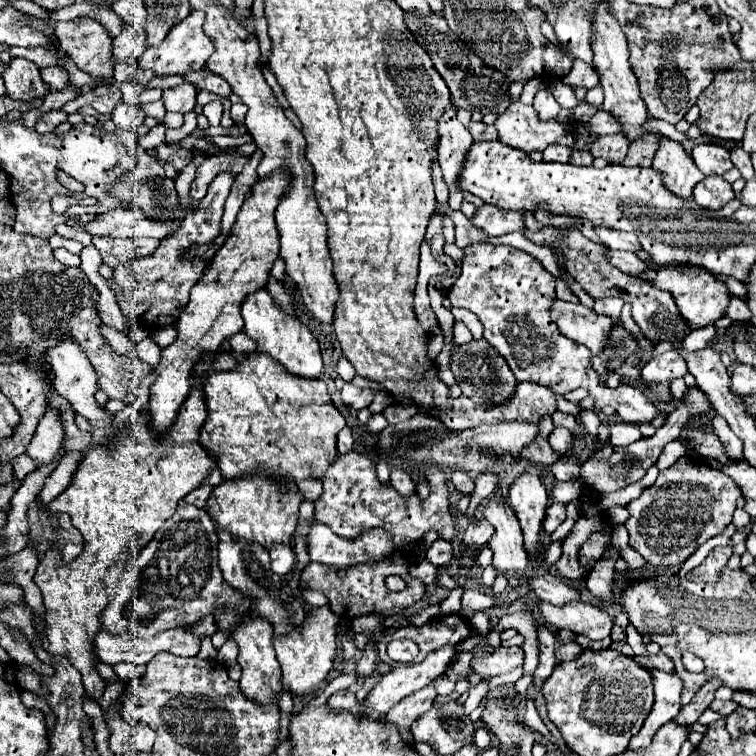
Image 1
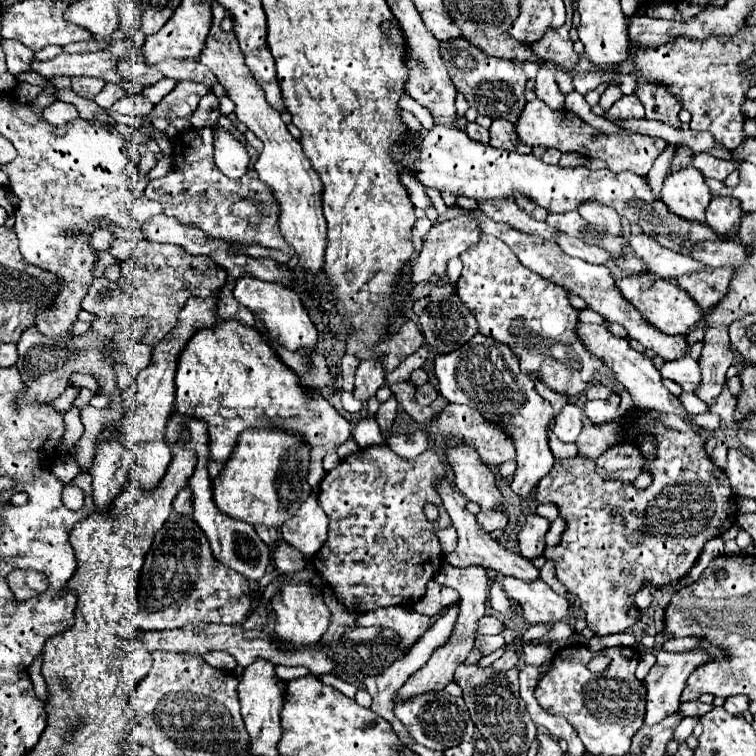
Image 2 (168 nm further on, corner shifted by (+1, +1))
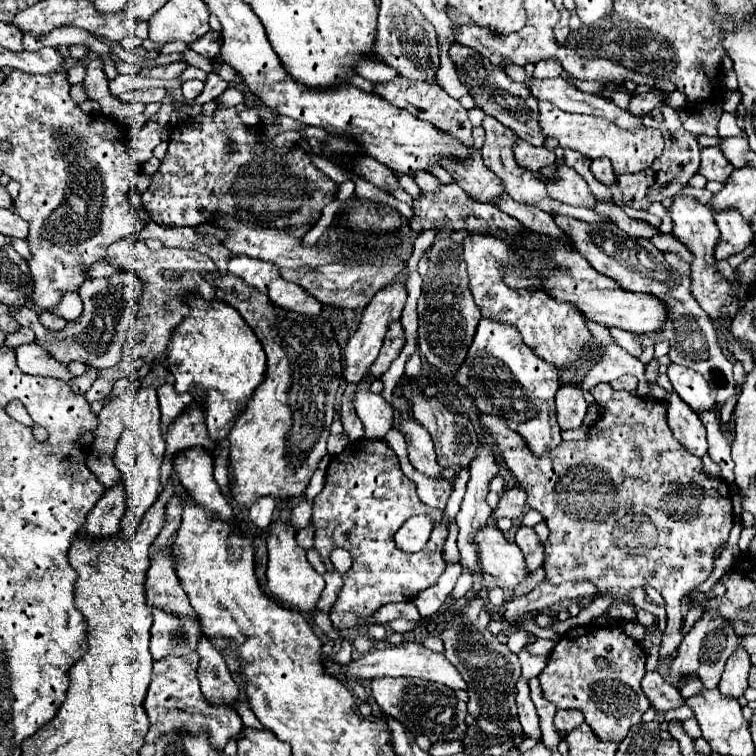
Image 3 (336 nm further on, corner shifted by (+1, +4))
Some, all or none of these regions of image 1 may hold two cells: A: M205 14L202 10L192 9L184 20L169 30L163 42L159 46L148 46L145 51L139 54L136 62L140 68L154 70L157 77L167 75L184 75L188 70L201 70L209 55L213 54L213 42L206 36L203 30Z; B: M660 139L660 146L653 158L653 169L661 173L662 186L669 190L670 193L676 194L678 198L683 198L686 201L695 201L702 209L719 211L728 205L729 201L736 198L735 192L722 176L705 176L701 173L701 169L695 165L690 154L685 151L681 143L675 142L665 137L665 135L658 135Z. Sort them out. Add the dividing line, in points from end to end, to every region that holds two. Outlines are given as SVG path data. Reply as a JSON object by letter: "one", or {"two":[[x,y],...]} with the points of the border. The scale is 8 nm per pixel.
{"A":"one","B":{"two":[[706,177],[692,190],[692,198]]}}

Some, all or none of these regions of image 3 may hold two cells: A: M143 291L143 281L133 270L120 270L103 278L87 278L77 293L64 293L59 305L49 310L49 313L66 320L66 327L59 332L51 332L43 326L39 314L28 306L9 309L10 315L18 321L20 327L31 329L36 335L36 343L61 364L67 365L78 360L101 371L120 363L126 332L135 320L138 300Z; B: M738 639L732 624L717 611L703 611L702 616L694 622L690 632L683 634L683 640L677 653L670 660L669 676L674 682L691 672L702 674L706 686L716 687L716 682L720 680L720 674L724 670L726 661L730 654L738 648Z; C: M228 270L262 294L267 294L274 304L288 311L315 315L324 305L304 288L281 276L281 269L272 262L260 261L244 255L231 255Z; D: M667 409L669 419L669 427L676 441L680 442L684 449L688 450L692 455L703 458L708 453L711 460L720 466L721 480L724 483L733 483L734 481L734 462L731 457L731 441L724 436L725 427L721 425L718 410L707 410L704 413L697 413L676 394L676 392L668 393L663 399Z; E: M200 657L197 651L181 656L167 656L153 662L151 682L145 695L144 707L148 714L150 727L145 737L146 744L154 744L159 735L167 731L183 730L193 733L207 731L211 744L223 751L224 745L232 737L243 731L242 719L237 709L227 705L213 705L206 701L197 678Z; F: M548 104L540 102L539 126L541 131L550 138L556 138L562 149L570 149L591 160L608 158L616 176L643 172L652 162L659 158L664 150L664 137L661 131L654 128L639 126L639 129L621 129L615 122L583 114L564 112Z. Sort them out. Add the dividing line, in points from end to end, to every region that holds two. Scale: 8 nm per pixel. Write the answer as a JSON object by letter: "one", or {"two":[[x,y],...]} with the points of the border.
{"A":{"two":[[78,293],[81,299],[82,310],[78,317],[67,323]]},"B":"one","C":"one","D":{"two":[[700,414],[698,417],[706,431],[707,452]]},"E":"one","F":"one"}

